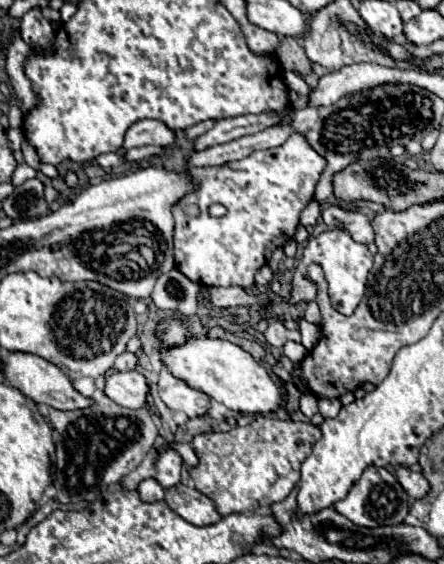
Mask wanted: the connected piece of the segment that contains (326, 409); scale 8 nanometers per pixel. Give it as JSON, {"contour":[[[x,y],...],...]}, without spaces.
{"contour":[[[323,396],[317,398],[317,404],[319,404],[319,412],[325,416],[325,418],[335,418],[341,410],[341,402],[339,398],[335,400],[323,400]]]}

